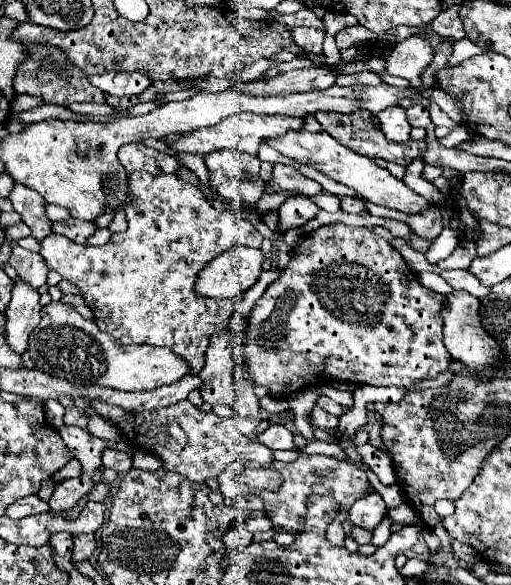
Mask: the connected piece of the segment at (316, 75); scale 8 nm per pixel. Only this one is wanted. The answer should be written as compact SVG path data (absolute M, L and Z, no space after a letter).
M310 68L310 70L294 70L282 72L272 78L250 80L244 84L248 94L298 94L306 90L324 90L334 84L336 74L328 68Z

